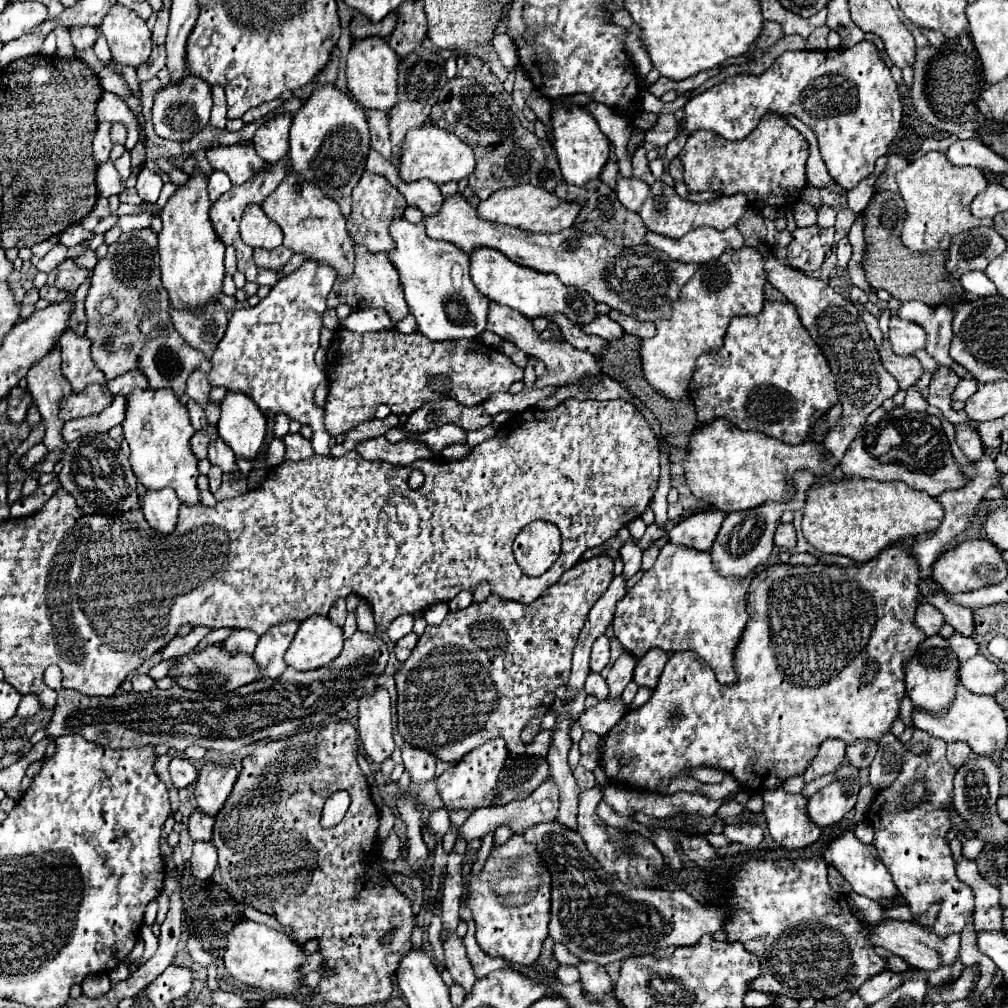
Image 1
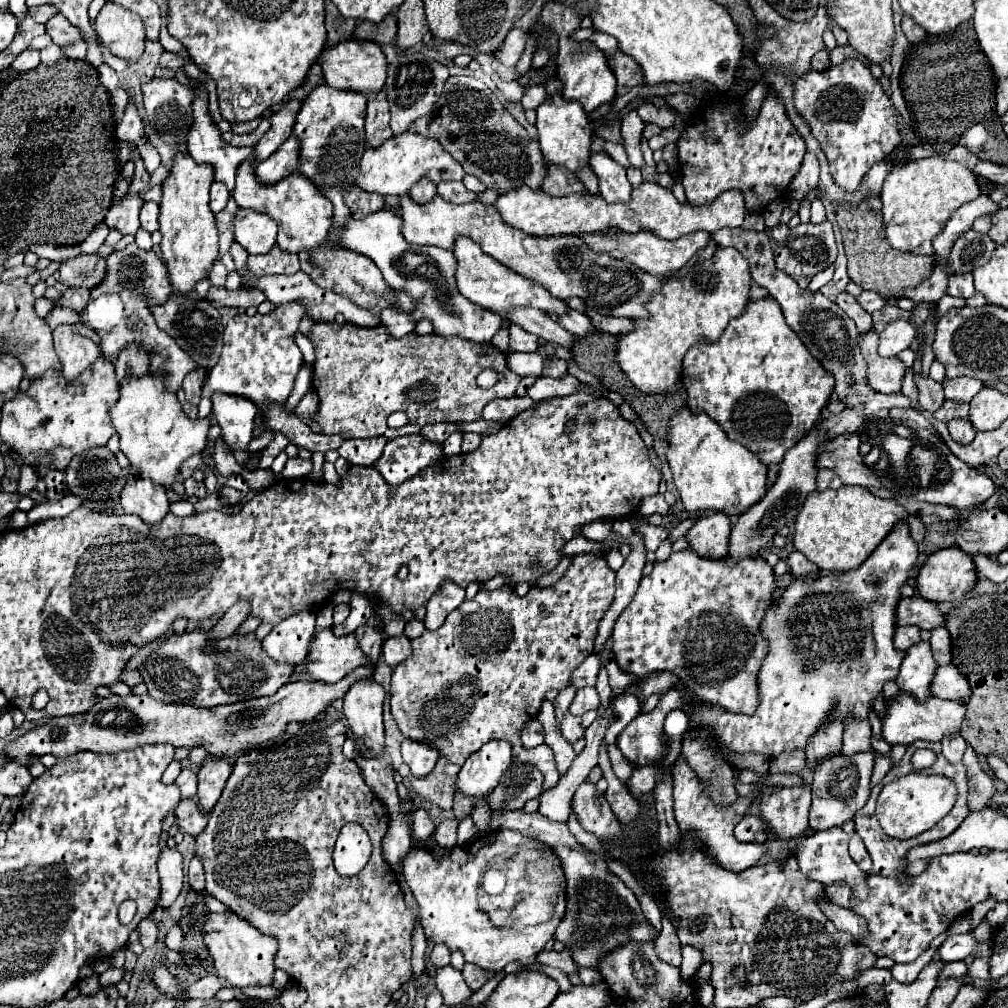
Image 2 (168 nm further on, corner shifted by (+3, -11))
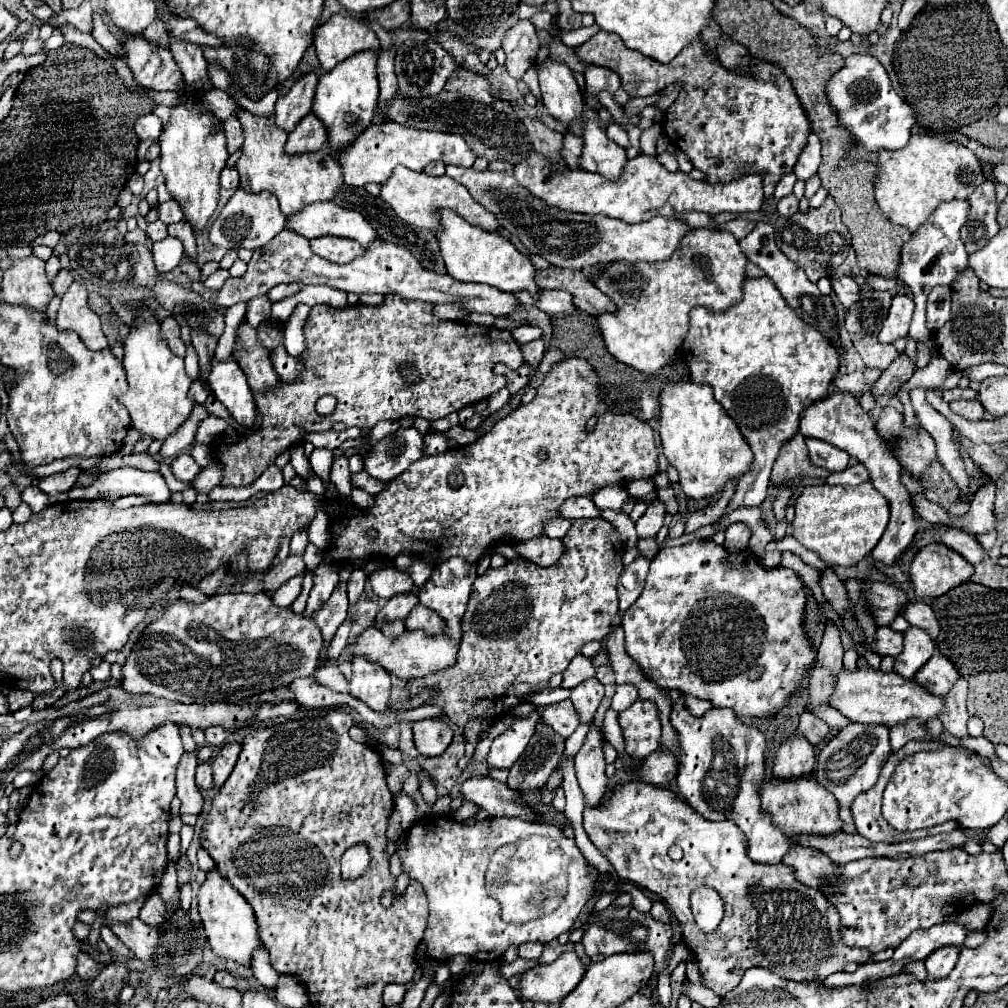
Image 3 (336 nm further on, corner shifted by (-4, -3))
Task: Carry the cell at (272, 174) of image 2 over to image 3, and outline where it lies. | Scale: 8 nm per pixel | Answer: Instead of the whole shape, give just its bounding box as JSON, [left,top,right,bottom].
[286,113,328,155]

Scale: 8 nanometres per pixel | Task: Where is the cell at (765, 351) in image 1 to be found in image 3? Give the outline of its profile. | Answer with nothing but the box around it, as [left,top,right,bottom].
[682,277,840,519]

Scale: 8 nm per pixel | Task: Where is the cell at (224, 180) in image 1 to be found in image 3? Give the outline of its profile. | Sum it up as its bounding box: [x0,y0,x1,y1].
[220,167,240,189]

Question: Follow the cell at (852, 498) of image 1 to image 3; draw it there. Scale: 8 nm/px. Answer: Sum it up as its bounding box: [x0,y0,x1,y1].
[792,483,890,567]

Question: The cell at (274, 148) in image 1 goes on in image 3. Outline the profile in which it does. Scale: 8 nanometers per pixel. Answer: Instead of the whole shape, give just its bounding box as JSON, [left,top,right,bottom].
[276,71,318,131]

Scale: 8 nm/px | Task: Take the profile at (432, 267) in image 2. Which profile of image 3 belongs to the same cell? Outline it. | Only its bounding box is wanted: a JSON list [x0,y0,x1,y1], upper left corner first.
[286,201,378,247]

